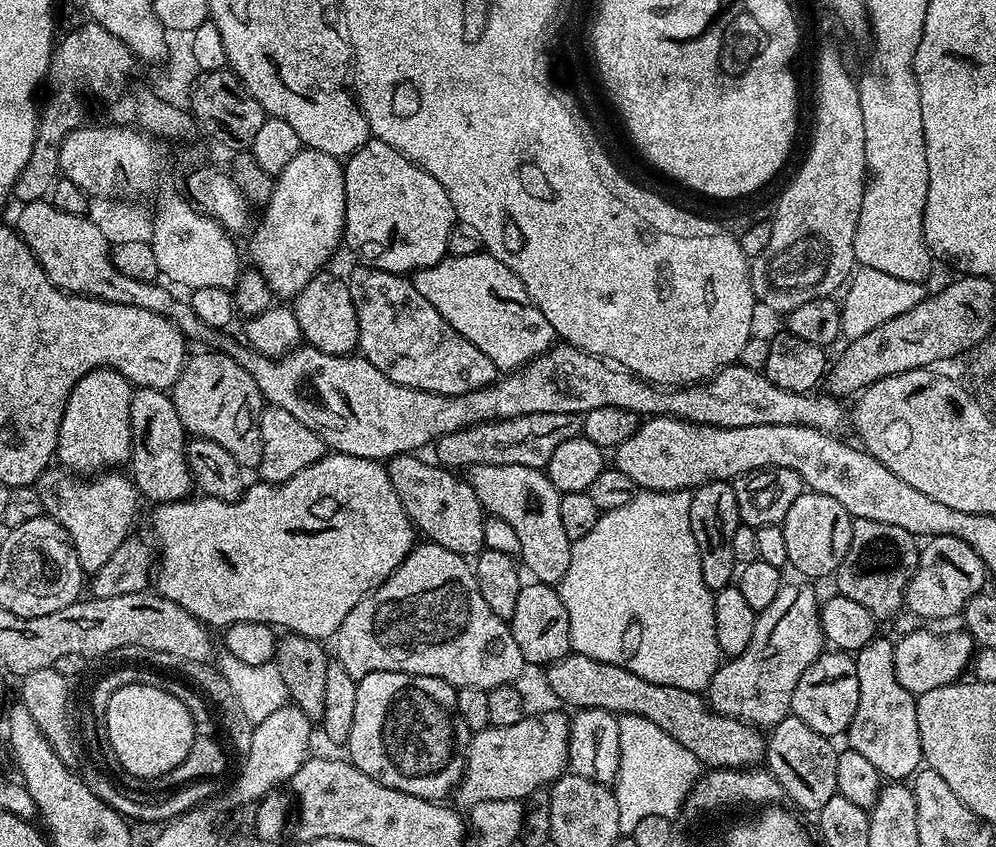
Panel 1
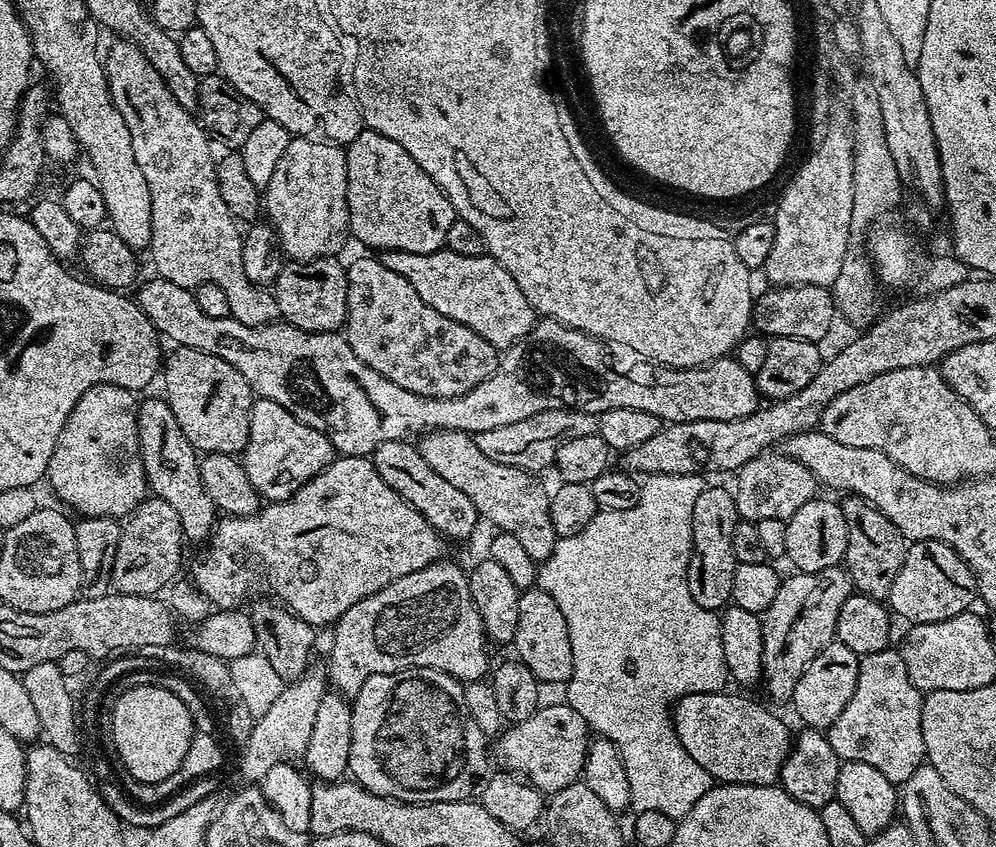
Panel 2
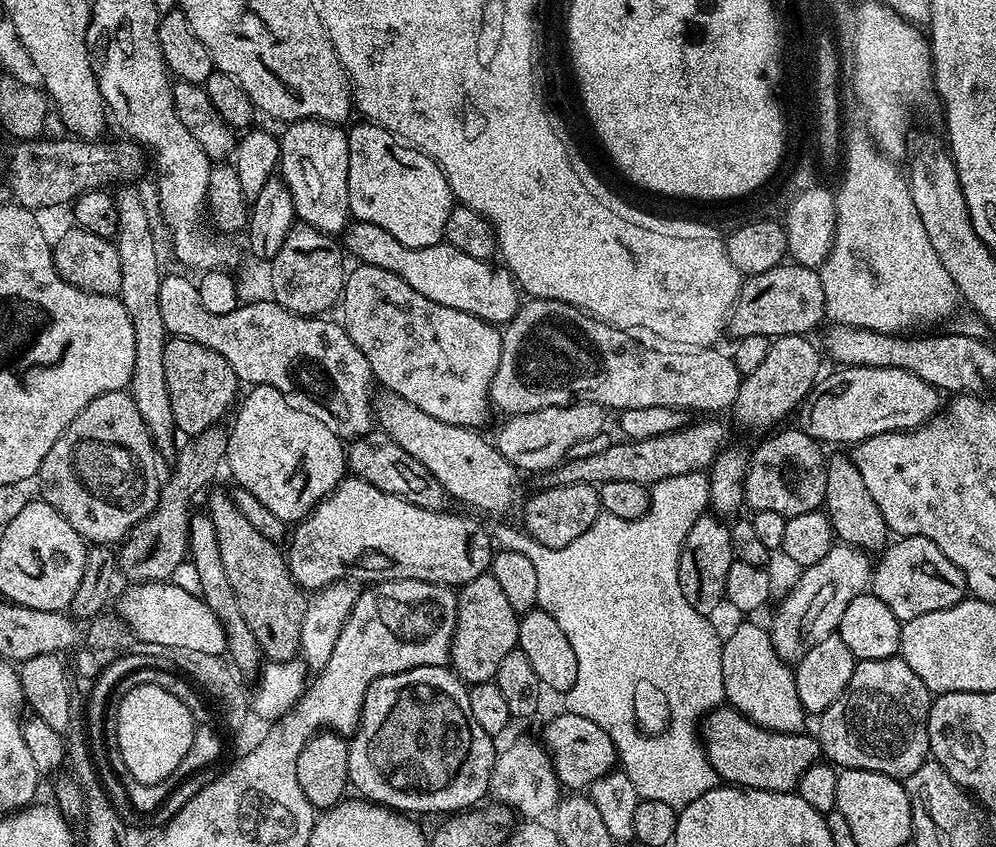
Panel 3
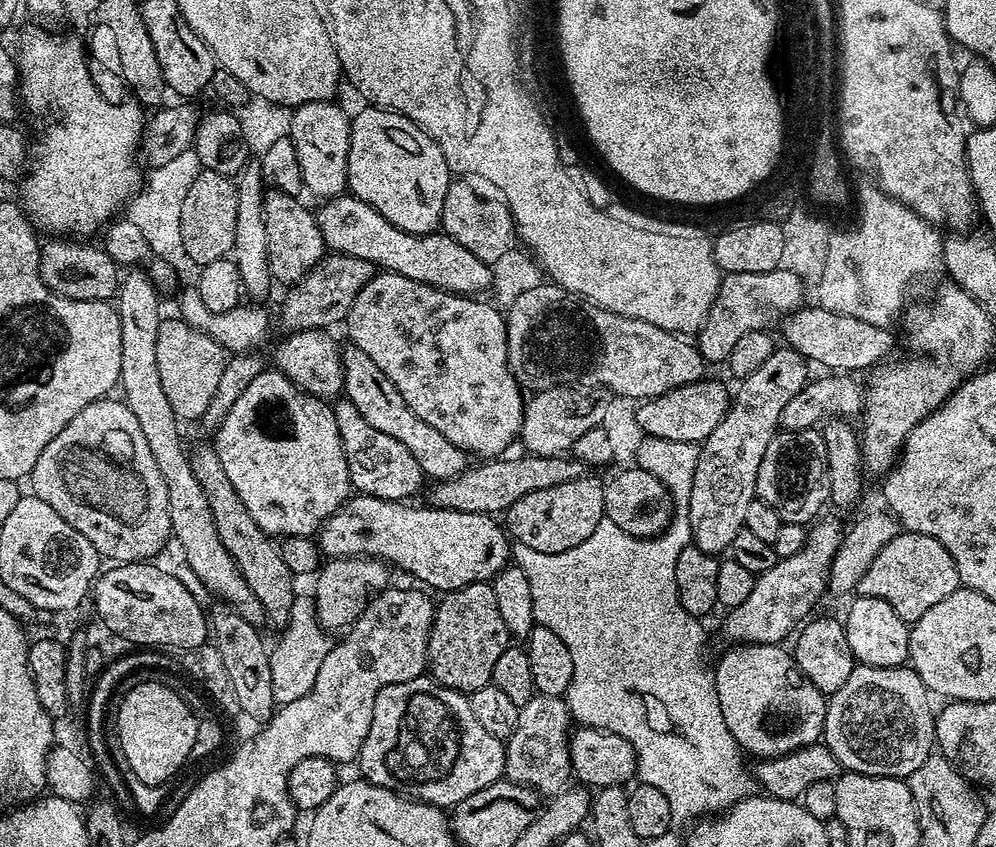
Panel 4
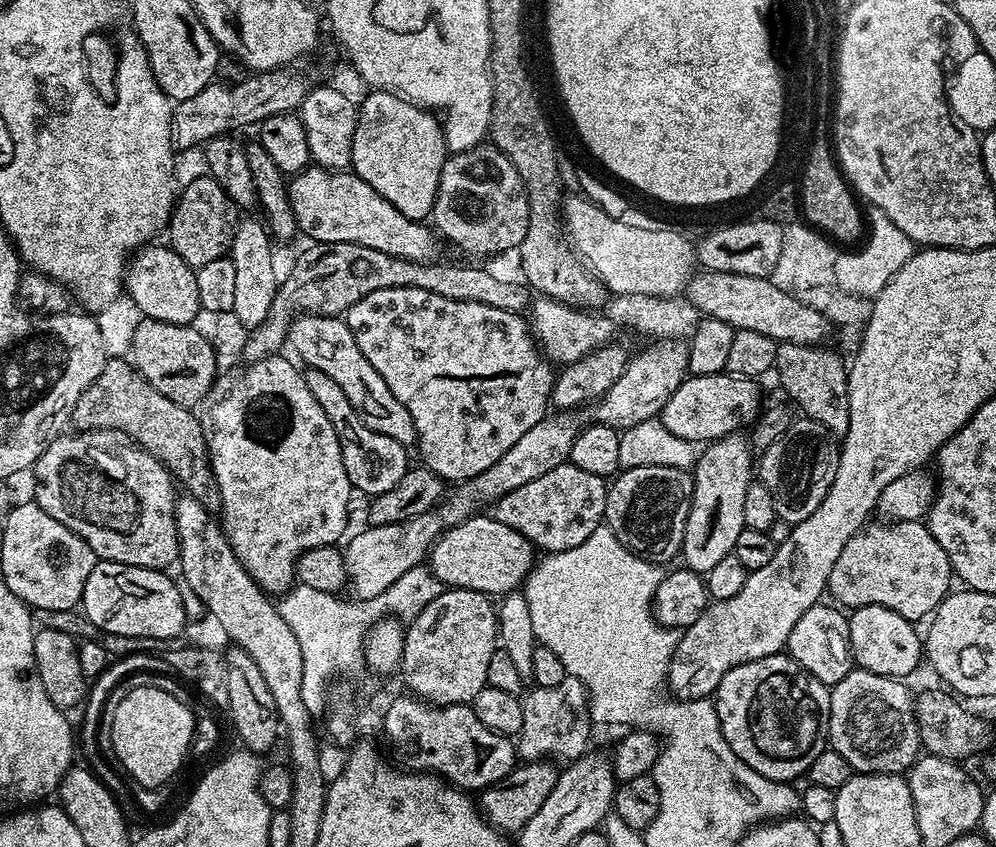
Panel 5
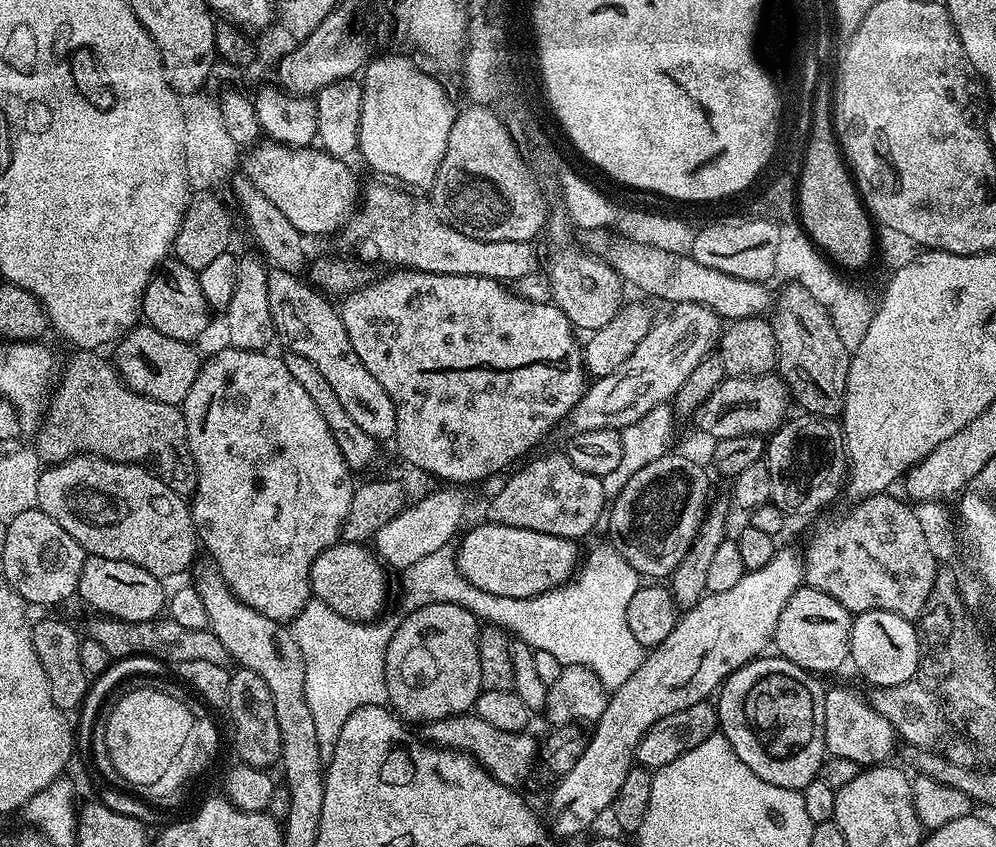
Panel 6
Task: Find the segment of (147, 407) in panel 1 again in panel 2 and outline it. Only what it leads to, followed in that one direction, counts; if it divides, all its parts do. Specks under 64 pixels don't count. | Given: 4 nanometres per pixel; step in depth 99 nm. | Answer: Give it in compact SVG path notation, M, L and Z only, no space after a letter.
M159 395L149 400L141 399L136 409L138 426L138 446L148 479L148 491L153 497L170 502L181 522L185 541L200 544L211 537L217 523L218 511L202 482L198 453L192 443L182 434L174 410L170 410L168 401Z

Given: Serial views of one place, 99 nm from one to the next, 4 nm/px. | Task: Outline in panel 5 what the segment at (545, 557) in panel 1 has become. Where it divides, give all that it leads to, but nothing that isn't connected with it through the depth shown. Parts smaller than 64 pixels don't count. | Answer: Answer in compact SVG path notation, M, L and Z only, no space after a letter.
M301 315L293 319L289 326L286 344L305 360L303 363L307 367L318 370L329 378L334 378L334 382L338 382L342 394L350 398L350 406L358 410L362 422L366 422L370 430L386 434L394 438L394 442L402 442L406 446L416 444L416 431L410 418L410 410L406 410L406 406L402 406L402 402L394 398L394 393L390 386L386 386L382 374L378 374L378 370L370 366L366 354L358 350L358 342L354 342L354 334L347 319L339 316Z

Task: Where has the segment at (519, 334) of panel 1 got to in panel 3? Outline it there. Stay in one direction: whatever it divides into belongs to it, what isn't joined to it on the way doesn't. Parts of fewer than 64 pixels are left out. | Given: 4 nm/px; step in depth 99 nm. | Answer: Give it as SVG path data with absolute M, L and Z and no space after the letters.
M356 222L343 233L342 244L349 257L357 256L355 259L359 263L378 266L382 270L390 270L390 274L398 274L398 278L418 290L418 294L426 294L430 302L474 314L488 324L503 326L520 309L522 293L507 268L495 268L495 263L470 258L470 254L462 254L462 250L450 243L441 242L421 248L402 246L398 238L386 234L386 230L380 226Z

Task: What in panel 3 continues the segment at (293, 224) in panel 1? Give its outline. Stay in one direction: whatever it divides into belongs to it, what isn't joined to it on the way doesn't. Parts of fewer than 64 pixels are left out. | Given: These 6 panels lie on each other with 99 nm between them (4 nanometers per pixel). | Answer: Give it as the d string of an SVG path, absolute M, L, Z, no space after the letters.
M293 120L280 136L278 172L292 195L296 220L320 232L340 234L349 227L348 134L343 127L322 120Z

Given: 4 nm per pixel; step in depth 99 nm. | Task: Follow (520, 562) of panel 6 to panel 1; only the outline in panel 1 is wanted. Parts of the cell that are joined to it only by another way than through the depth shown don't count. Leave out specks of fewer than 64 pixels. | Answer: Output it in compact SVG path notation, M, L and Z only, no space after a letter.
M332 452L326 454L318 462L314 462L310 466L306 466L306 470L302 470L298 474L294 474L294 478L290 478L281 484L265 484L263 482L249 483L241 494L240 499L236 501L219 501L218 498L197 495L195 498L186 500L171 500L169 504L156 504L152 512L152 532L156 535L156 540L160 543L160 552L158 548L158 567L154 572L154 588L159 595L165 596L166 599L172 600L175 604L180 604L194 618L198 618L201 624L211 626L213 629L227 630L232 624L241 624L242 622L258 622L259 624L271 624L277 629L283 630L285 633L296 632L299 636L305 636L311 640L319 640L321 642L335 637L337 630L342 626L342 622L346 618L346 614L350 614L350 610L354 610L354 606L358 606L358 602L362 602L362 598L368 593L373 592L379 584L384 584L389 578L396 573L396 567L410 554L410 550L417 543L418 533L412 526L412 519L404 512L402 502L398 498L398 494L394 490L394 486L388 477L388 469L379 460L367 460L366 458L358 458L357 456L347 456L341 452Z

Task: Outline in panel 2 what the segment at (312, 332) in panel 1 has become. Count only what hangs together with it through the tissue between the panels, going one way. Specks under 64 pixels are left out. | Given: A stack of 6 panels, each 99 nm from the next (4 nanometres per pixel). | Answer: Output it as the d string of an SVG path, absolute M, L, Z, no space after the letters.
M323 256L317 260L285 263L272 285L281 319L307 332L340 332L348 318L348 269L340 262Z

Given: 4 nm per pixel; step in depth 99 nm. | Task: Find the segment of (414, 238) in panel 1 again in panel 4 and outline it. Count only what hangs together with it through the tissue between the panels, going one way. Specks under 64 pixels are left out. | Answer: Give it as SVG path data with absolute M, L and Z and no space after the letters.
M364 106L357 116L351 117L351 121L347 191L374 206L374 210L378 210L386 222L398 226L398 230L415 236L437 231L450 183L450 169L438 142L431 140L418 125L410 122L410 118L390 108Z

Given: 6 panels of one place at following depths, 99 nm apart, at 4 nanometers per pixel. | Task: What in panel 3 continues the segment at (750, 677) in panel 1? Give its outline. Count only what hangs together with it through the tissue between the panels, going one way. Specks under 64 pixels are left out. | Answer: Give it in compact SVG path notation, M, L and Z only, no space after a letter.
M833 543L832 548L818 562L805 567L788 597L780 604L776 617L770 623L774 650L784 659L785 664L795 665L822 638L833 635L846 614L846 606L854 598L865 595L872 579L873 561L863 548L851 548L849 544Z

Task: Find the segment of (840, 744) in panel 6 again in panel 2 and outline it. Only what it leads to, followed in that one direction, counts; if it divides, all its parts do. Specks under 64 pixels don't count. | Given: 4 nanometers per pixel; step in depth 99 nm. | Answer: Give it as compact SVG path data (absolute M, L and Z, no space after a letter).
M889 646L874 654L866 654L860 657L858 682L850 702L846 702L846 710L842 710L842 714L838 714L836 721L826 730L830 746L834 746L834 754L838 754L841 762L864 762L880 770L895 786L903 786L910 774L914 774L914 770L918 770L918 766L926 760L922 742L923 705L924 696L914 682L910 682L904 657L895 647Z

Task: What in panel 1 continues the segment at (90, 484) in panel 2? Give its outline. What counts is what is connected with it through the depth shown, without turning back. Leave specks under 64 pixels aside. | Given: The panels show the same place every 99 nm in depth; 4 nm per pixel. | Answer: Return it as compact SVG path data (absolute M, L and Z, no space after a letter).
M96 368L74 386L58 430L55 459L75 474L99 474L119 469L132 458L130 402L134 385L113 368Z

